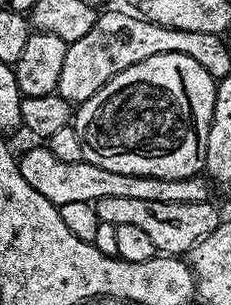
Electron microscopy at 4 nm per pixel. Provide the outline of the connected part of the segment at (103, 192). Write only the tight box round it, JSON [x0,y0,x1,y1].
[18,143,210,207]

